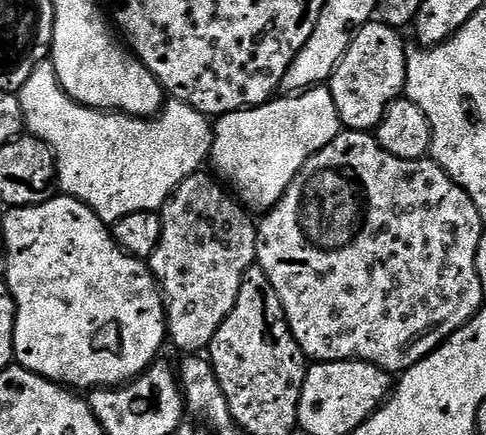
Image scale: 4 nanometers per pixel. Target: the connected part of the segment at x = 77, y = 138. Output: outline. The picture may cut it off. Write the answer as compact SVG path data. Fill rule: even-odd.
M47 61L38 63L36 69L32 69L32 77L28 77L28 81L24 81L24 85L16 92L20 101L20 109L22 110L22 122L25 130L34 138L47 143L52 149L54 159L58 162L58 185L61 194L71 195L73 199L78 199L84 205L88 205L96 213L96 217L100 217L108 225L113 225L116 221L120 221L120 217L128 217L128 213L144 213L145 211L161 212L162 208L173 195L174 190L182 184L192 174L203 170L202 162L210 159L210 149L214 146L214 132L212 123L207 116L201 115L196 109L192 109L186 103L170 101L163 106L162 110L153 117L131 117L121 113L112 111L97 111L95 107L86 107L83 103L78 103L70 96L60 85L60 81L56 77L56 69L53 62Z

